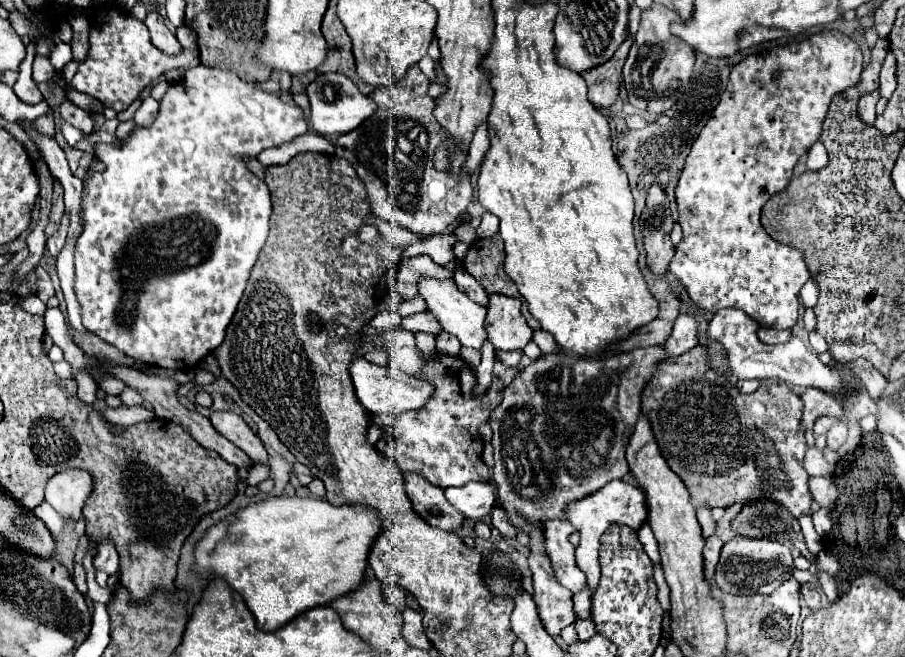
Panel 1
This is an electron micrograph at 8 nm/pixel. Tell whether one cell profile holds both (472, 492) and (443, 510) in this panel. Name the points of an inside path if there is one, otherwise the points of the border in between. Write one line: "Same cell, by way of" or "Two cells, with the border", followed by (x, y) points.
Two cells, with the border (445, 489), (445, 495), (448, 499), (448, 502), (450, 502), (450, 504), (452, 504), (454, 508), (460, 509), (460, 512), (464, 513), (465, 519)

